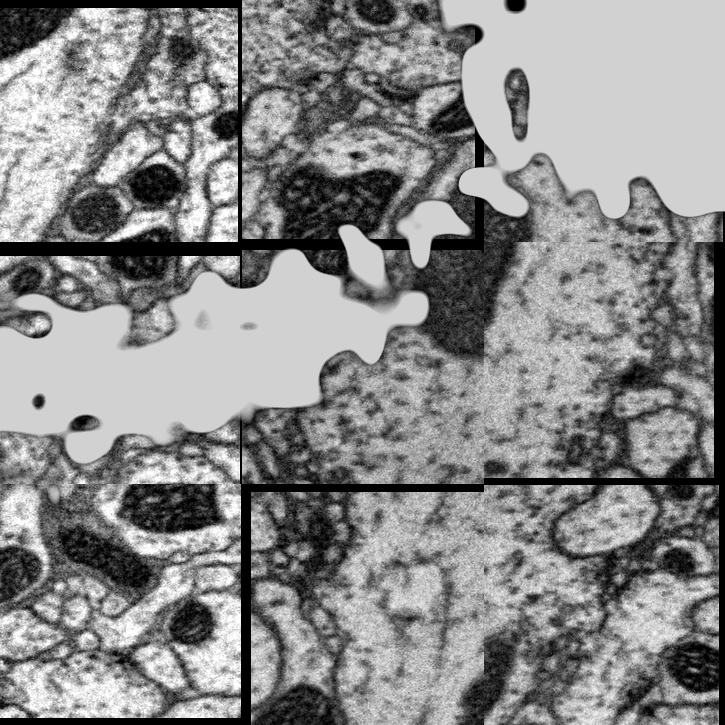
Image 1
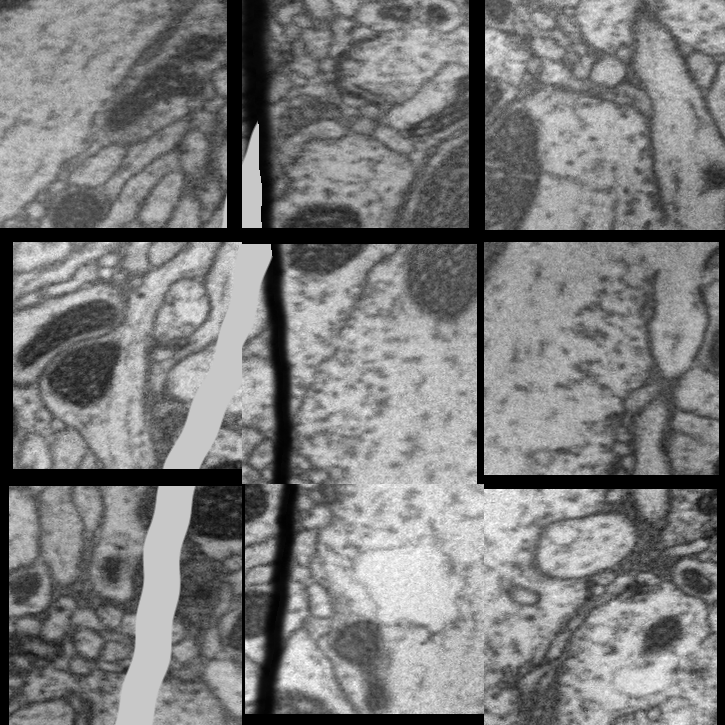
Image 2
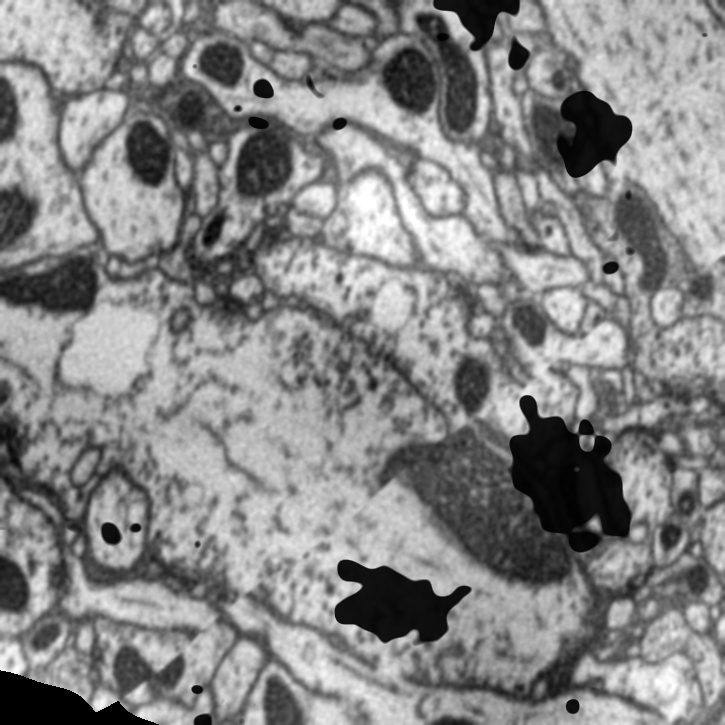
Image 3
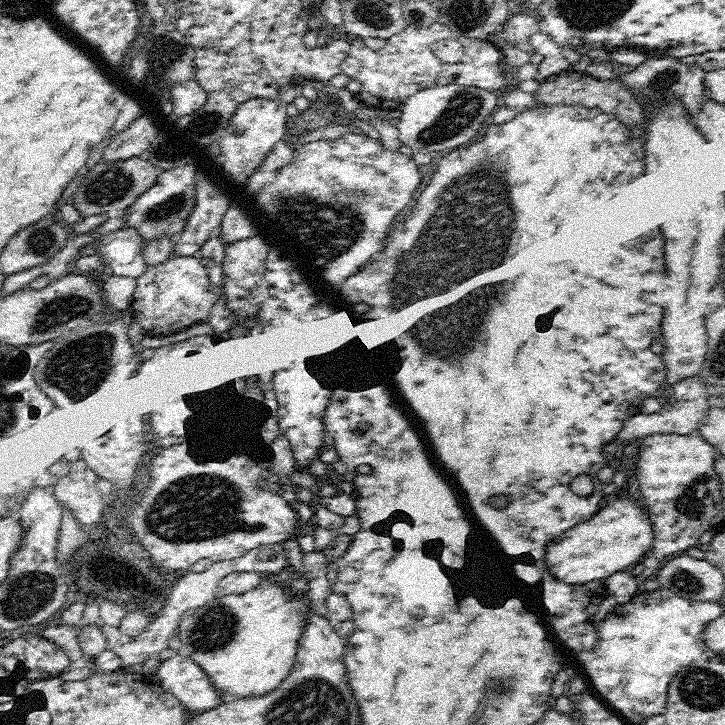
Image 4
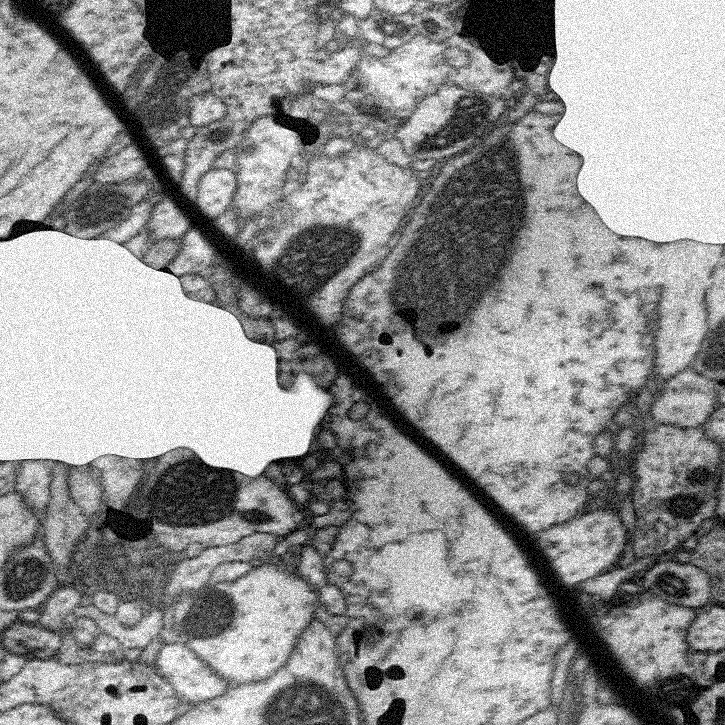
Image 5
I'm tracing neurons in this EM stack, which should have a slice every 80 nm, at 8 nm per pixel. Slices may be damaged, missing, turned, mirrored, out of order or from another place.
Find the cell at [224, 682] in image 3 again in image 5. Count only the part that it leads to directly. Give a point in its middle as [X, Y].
[688, 400]

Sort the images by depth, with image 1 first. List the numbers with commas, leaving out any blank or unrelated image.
1, 4, 5, 2, 3

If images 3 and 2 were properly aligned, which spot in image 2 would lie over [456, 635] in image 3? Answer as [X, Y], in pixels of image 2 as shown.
[608, 195]

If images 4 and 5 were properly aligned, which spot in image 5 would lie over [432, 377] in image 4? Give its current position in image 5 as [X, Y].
[428, 364]

